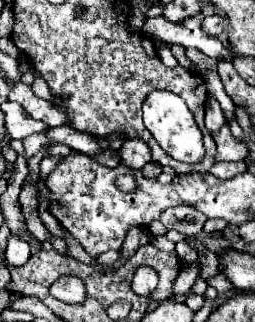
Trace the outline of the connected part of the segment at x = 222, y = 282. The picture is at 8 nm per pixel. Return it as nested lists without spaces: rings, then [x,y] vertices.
[[[219,273],[216,276],[207,280],[209,286],[214,287],[219,294],[227,293],[234,289],[234,285],[228,280],[225,274]]]

